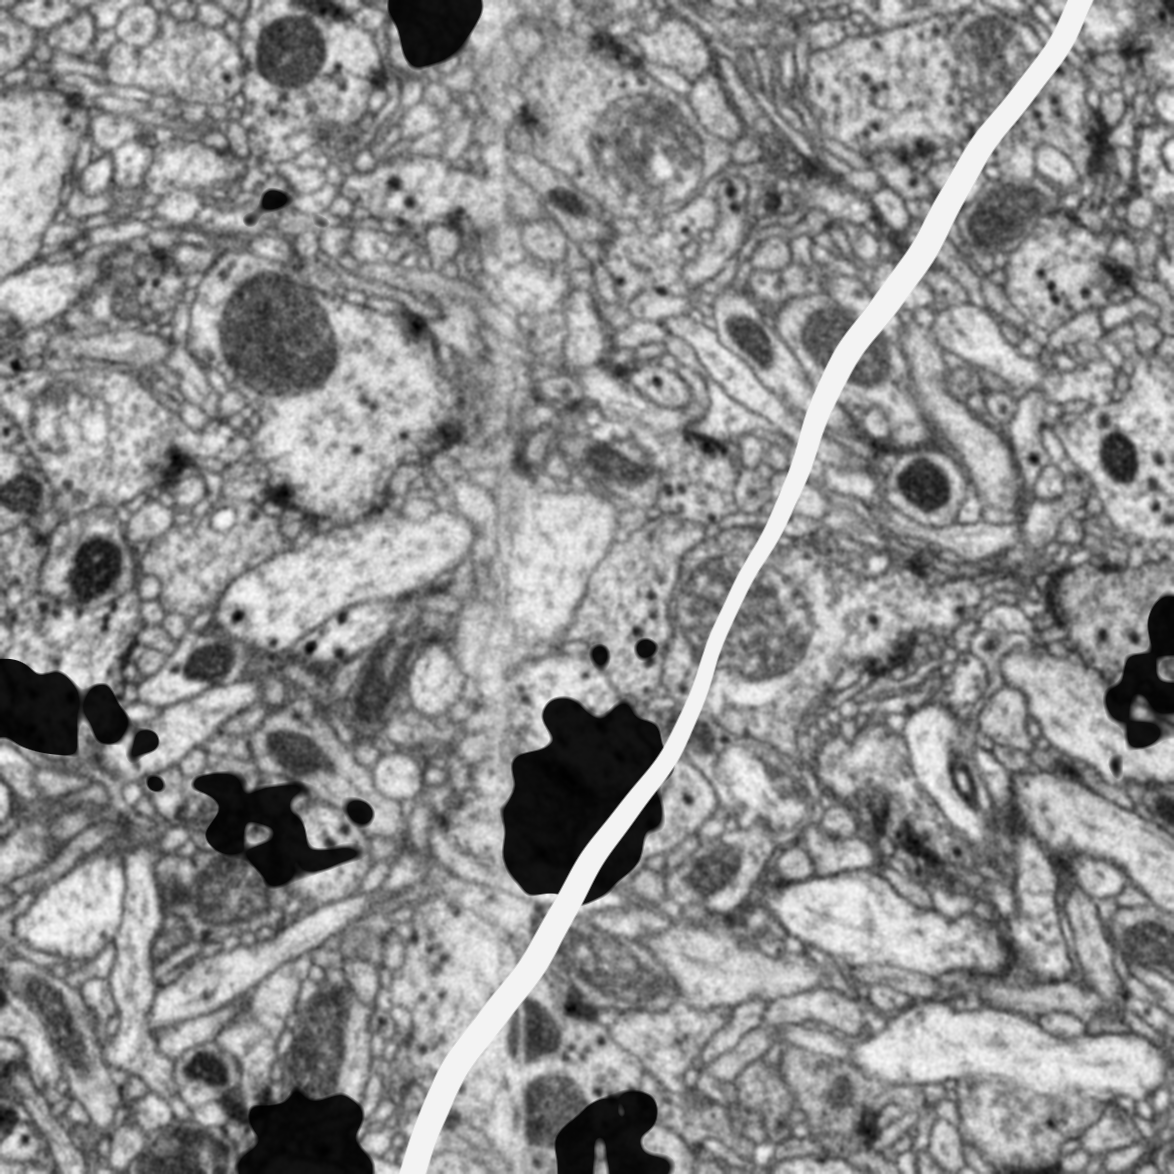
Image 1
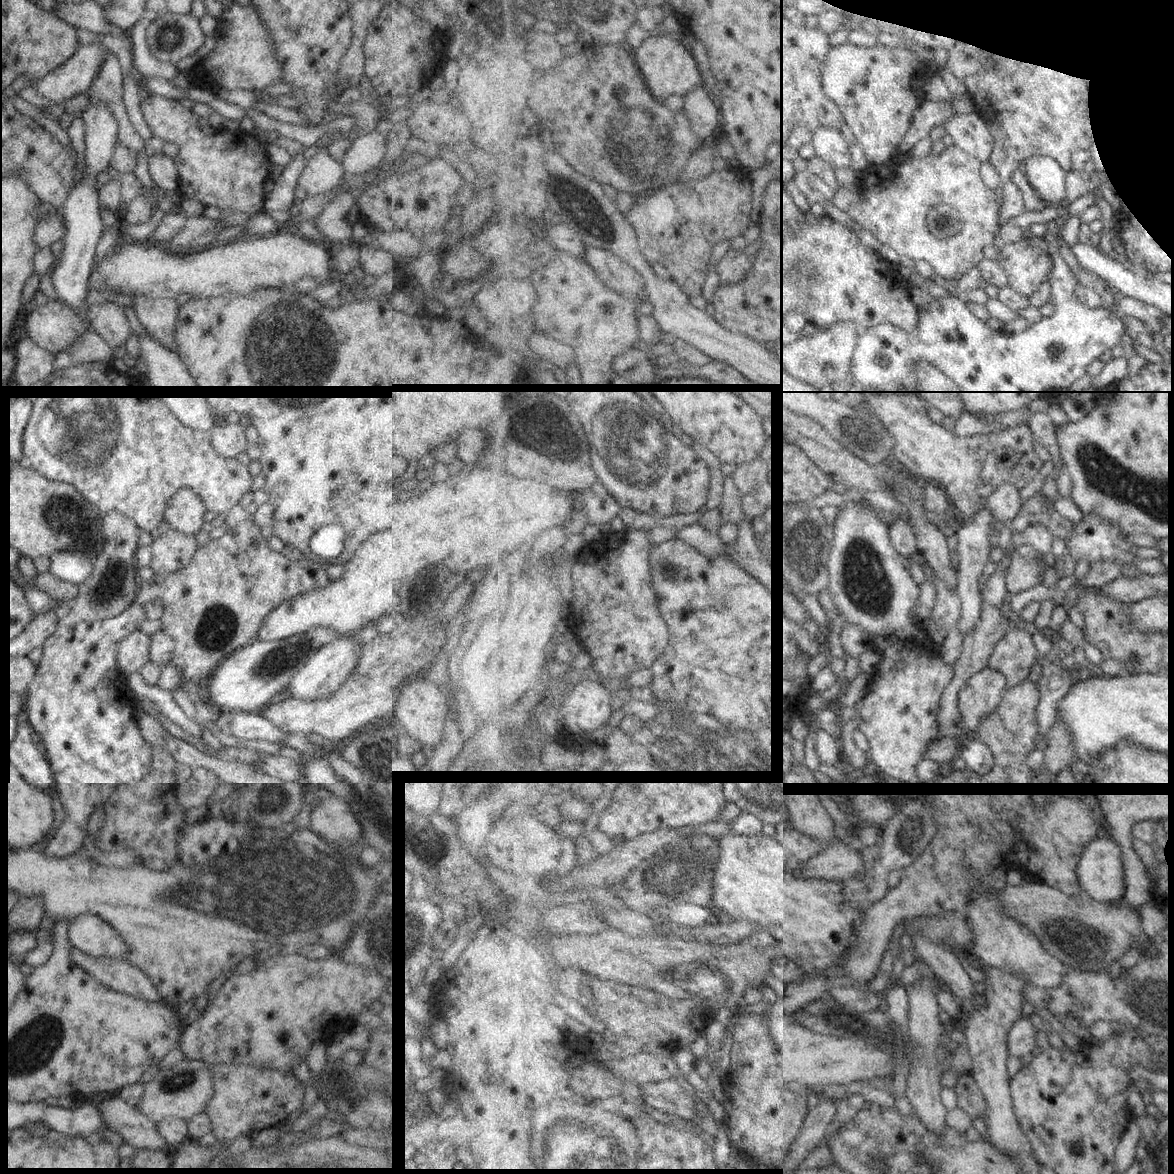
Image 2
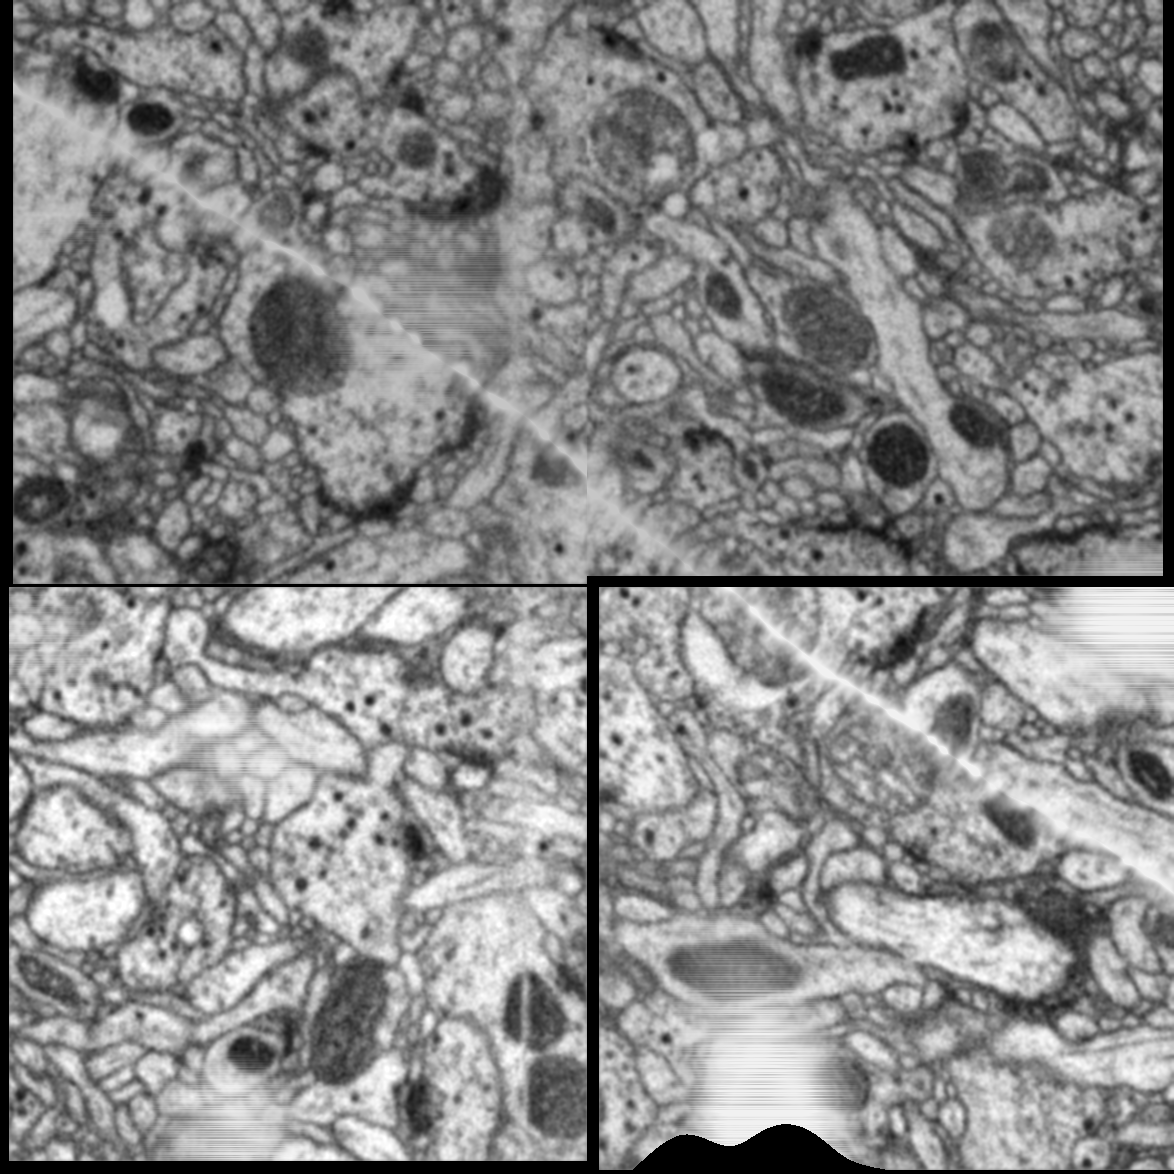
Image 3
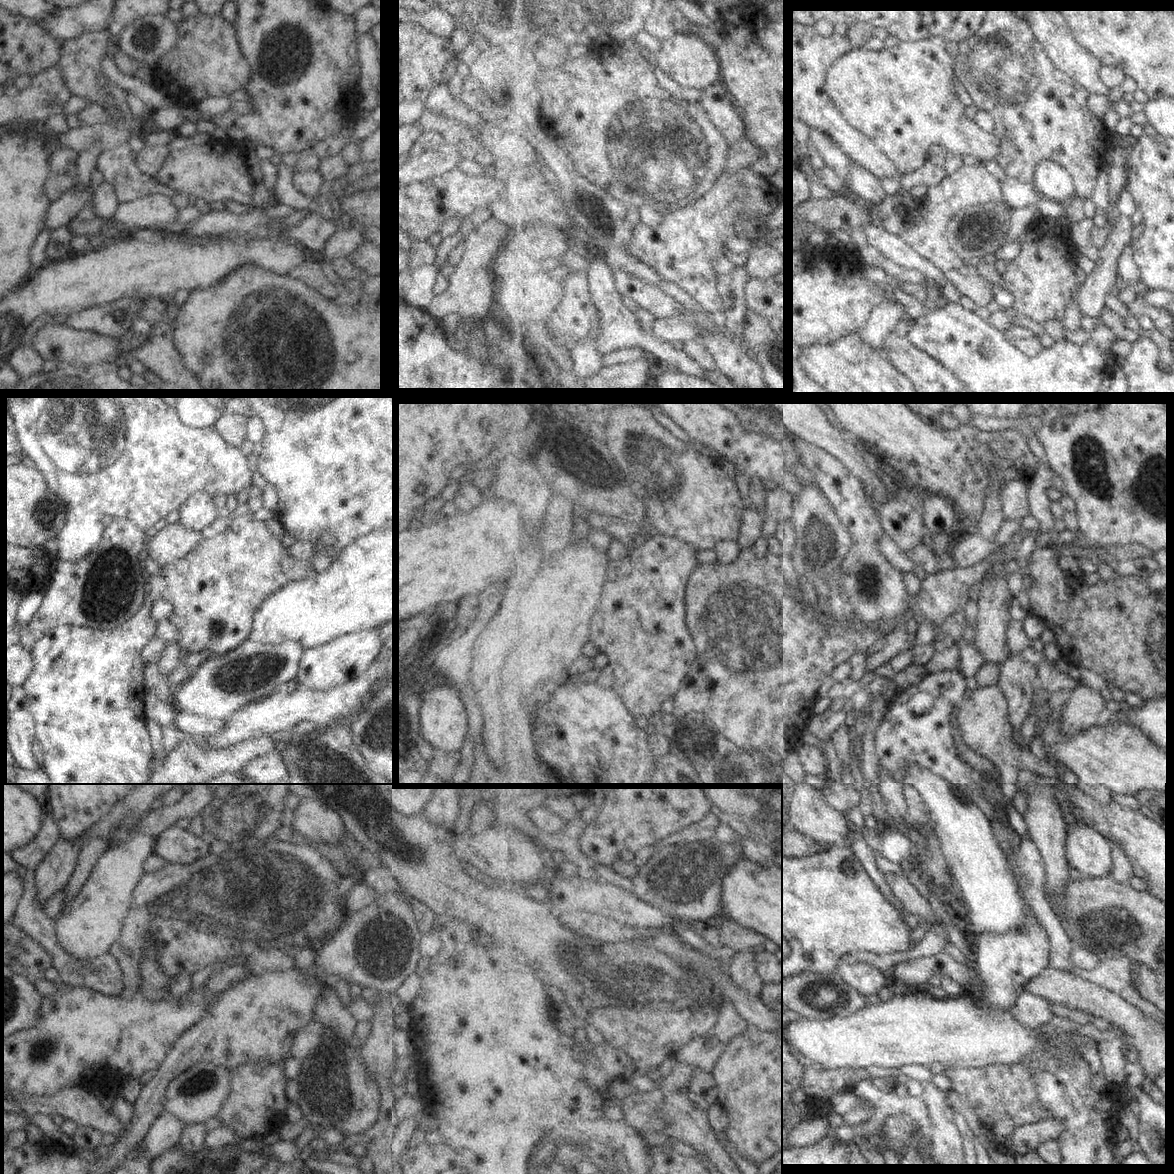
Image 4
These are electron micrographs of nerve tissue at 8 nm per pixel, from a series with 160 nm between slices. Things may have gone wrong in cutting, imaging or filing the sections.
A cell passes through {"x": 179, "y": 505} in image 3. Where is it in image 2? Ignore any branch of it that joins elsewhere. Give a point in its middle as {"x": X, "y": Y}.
{"x": 173, "y": 550}

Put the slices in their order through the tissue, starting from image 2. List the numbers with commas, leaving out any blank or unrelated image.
2, 4, 1, 3

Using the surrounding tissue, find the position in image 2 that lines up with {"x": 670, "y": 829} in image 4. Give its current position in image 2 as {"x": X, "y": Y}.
{"x": 686, "y": 819}

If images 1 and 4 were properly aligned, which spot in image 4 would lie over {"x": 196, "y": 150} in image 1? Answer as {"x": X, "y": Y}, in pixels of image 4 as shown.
{"x": 195, "y": 153}

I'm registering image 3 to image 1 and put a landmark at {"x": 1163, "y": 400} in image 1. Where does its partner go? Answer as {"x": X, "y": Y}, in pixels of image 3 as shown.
{"x": 1128, "y": 374}

